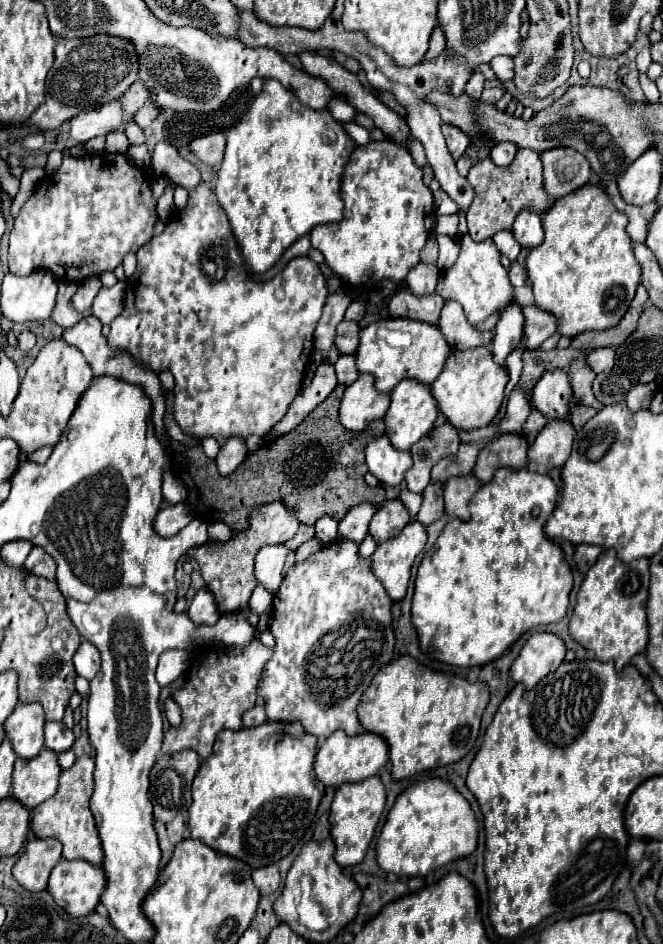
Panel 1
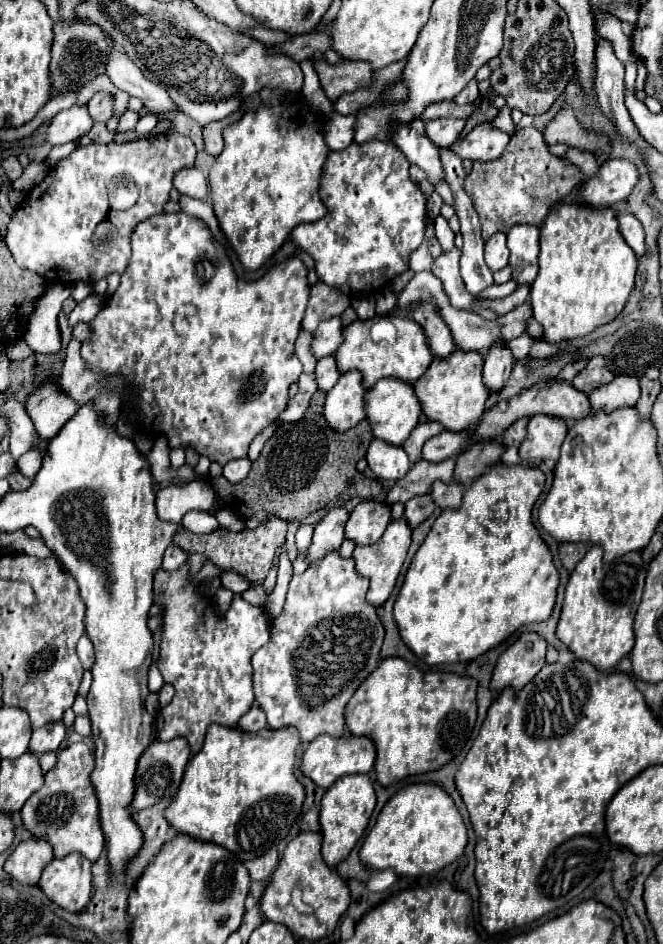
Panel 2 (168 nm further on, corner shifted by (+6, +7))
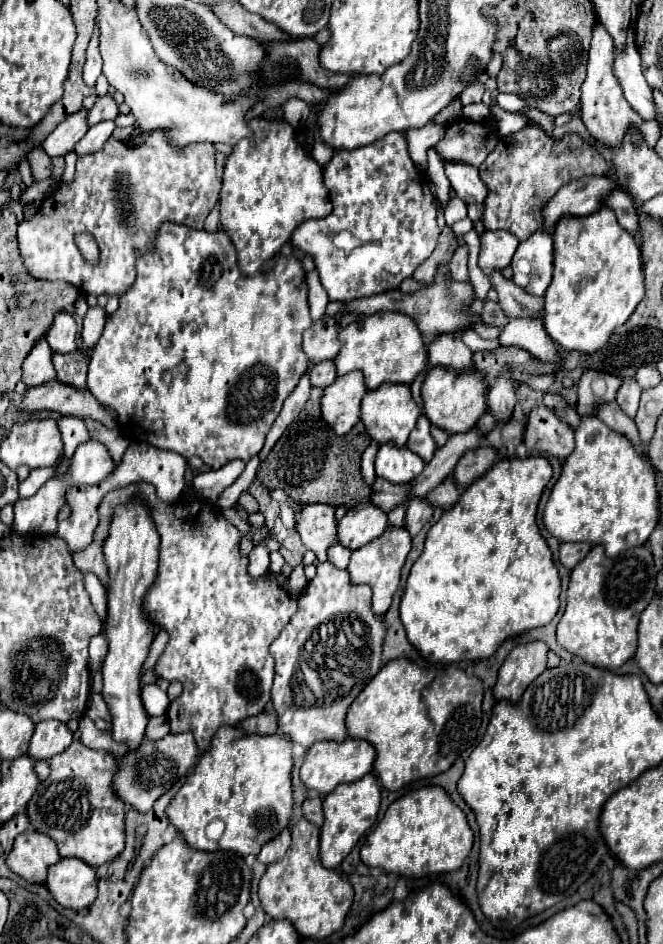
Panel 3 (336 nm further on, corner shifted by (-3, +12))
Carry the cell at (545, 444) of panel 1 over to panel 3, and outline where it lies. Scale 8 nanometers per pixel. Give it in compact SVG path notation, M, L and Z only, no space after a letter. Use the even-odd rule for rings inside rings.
M538 405L528 413L524 445L530 451L544 451L564 461L574 449L574 429L552 409Z

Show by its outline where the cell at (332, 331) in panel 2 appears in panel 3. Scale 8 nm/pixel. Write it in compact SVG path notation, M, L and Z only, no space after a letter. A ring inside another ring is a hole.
M320 317L312 323L310 329L304 331L302 349L310 357L310 363L320 363L324 359L334 359L340 351L340 337L338 337L340 325L334 317Z

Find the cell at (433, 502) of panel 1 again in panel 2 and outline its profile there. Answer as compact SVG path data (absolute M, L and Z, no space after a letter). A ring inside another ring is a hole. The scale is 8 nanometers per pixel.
M429 494L411 498L409 502L405 502L405 520L407 520L409 528L419 526L425 518L431 516L433 510L435 510L435 502L431 500Z

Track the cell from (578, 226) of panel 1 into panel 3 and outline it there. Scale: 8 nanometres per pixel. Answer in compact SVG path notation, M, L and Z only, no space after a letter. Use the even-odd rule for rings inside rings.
M610 207L600 211L574 217L562 215L554 227L554 277L544 293L544 327L546 333L566 351L584 351L592 353L600 349L612 335L618 325L624 325L626 319L634 313L636 305L644 297L644 265L642 251L636 245L634 237L622 229L616 221L616 215Z

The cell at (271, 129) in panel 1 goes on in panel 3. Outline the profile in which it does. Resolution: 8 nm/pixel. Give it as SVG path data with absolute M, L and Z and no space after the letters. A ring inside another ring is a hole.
M264 117L252 119L250 129L252 141L242 141L226 159L220 191L220 223L224 225L228 237L238 251L238 267L244 275L254 275L264 261L272 259L280 251L280 247L292 237L294 229L300 223L332 213L328 189L322 183L322 167L296 141L296 129L286 119L268 121Z

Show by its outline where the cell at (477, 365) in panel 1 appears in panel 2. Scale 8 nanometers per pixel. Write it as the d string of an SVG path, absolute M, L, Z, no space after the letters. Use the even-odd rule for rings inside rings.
M457 348L445 362L433 358L427 372L413 384L413 390L429 420L439 422L451 432L469 430L481 420L485 400L489 398L489 390L483 384L483 356L479 352L463 352Z

